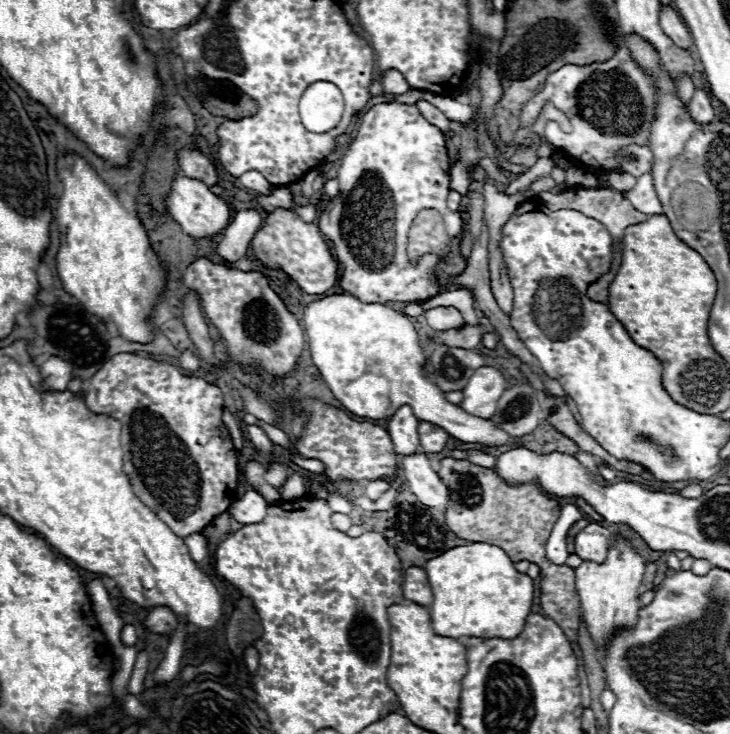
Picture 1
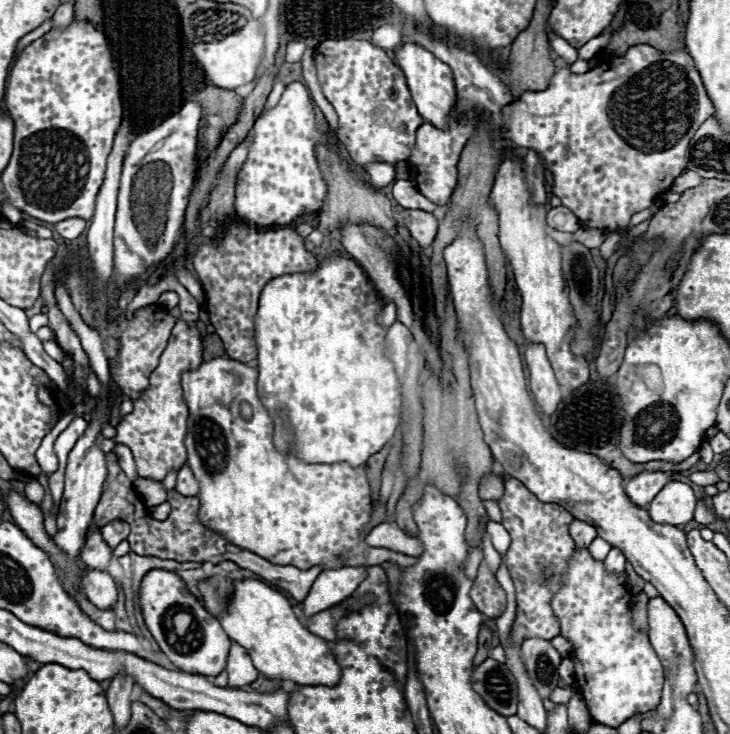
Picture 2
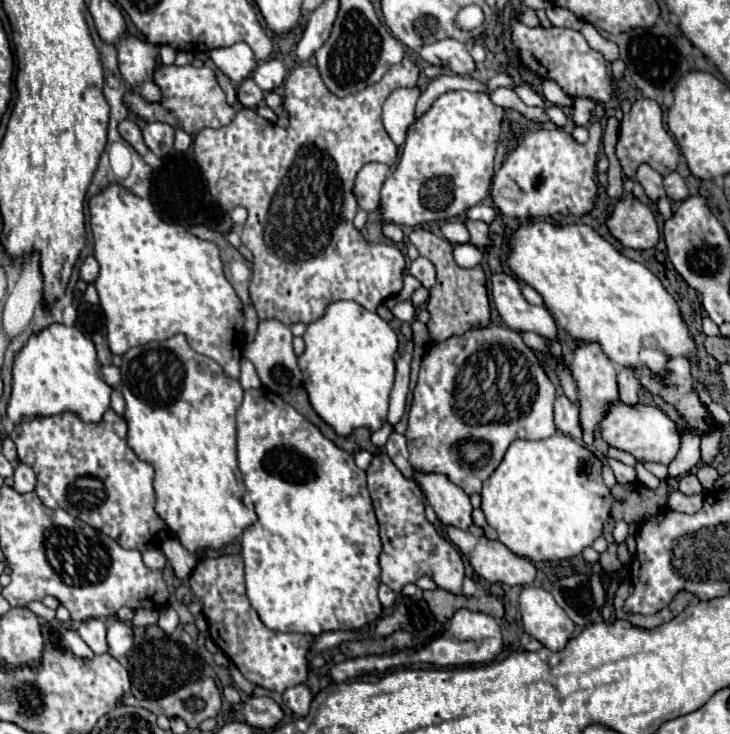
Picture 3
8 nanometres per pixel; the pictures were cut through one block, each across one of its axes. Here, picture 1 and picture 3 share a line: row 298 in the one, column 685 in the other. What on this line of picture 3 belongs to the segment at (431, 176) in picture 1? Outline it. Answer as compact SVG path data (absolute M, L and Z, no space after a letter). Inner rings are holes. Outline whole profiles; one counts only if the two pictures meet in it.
M672 358L668 360L668 370L670 370L668 380L660 380L652 376L648 370L642 370L638 374L640 384L648 388L654 396L660 396L668 404L676 406L678 412L684 416L686 428L694 428L698 432L712 430L714 422L692 388L694 380L690 374L690 362L686 358Z

